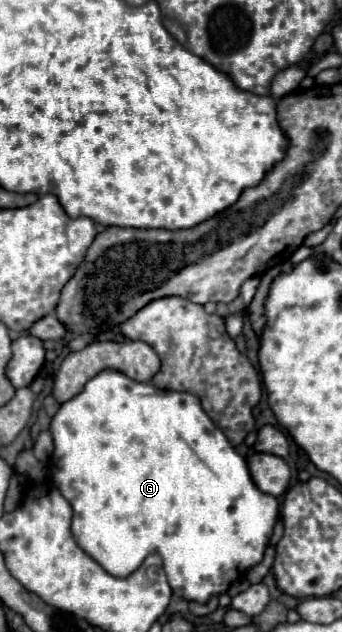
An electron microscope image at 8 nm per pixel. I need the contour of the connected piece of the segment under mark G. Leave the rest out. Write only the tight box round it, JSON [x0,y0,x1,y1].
[48,369,278,603]

